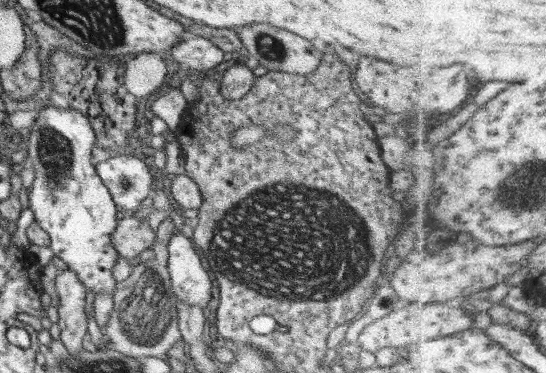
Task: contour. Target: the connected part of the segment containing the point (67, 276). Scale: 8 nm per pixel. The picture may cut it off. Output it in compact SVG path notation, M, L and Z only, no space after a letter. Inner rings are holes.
M71 269L57 272L54 287L59 295L59 340L72 357L77 357L83 350L82 339L87 335L86 314L83 312L86 288Z

